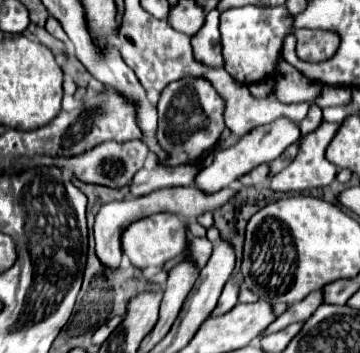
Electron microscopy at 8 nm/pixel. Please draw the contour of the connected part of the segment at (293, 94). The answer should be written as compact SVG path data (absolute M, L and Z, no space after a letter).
M279 57L277 73L273 75L273 97L277 101L295 103L295 101L307 101L311 103L319 93L321 85L313 83L311 79L303 77L297 69L293 69L285 59Z

